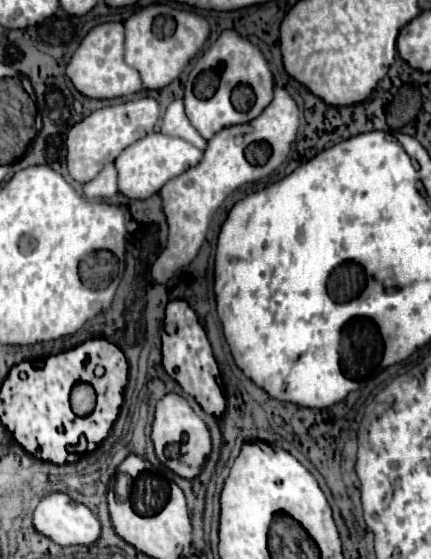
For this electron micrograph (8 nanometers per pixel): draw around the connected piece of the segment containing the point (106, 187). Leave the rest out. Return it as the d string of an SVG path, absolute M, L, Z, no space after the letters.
M109 163L107 167L103 167L103 171L89 183L85 183L85 197L87 199L101 199L101 197L113 197L117 195L117 171L115 165Z

